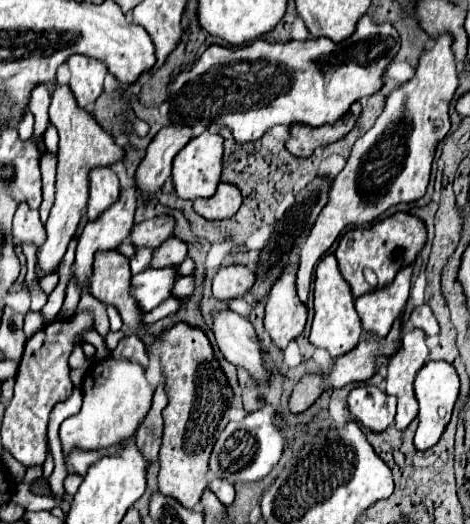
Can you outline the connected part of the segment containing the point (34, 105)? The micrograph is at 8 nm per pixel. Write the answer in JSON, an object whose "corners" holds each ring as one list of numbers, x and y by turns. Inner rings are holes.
{"corners":[[37,84,33,90,31,90,31,98,29,98,29,110,33,112,35,116,35,134,33,138,37,140,45,128,47,128,47,122,49,122,49,114,47,114,47,108,49,108,49,88,45,84]]}

